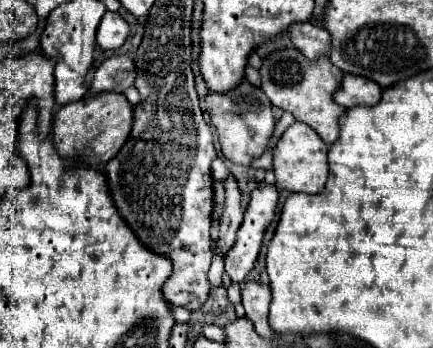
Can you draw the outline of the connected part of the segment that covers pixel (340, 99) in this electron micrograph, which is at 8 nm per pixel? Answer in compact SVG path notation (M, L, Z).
M346 75L342 87L334 93L334 101L344 107L376 105L380 97L382 97L382 87L378 83L372 83L370 79L356 75Z

